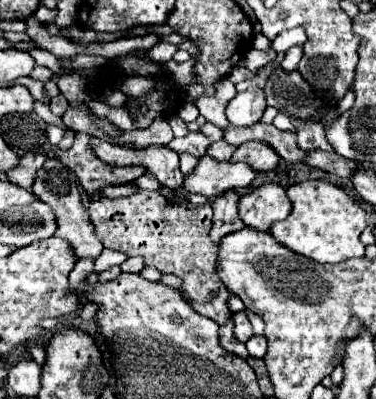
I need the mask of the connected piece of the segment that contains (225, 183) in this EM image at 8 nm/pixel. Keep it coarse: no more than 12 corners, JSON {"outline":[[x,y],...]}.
{"outline":[[203,155],[183,177],[183,193],[205,197],[249,187],[247,163]]}

